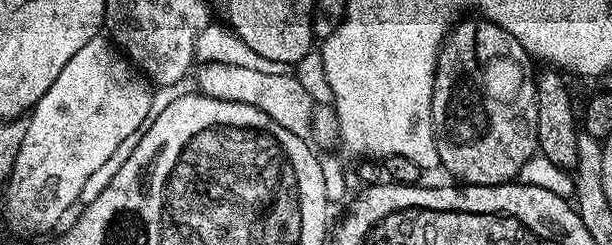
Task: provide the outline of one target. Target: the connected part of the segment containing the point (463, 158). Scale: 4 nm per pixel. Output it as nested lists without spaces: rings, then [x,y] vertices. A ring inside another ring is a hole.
[[[466,16],[455,21],[451,31],[446,36],[441,50],[438,51],[438,67],[434,73],[434,91],[432,92],[432,108],[430,109],[430,120],[434,123],[434,143],[438,153],[438,161],[441,169],[447,170],[450,174],[455,174],[459,183],[466,186],[499,186],[505,182],[515,181],[518,174],[530,162],[533,154],[539,153],[538,137],[536,136],[536,69],[535,63],[527,50],[504,28],[492,24],[488,19],[481,16]]]

